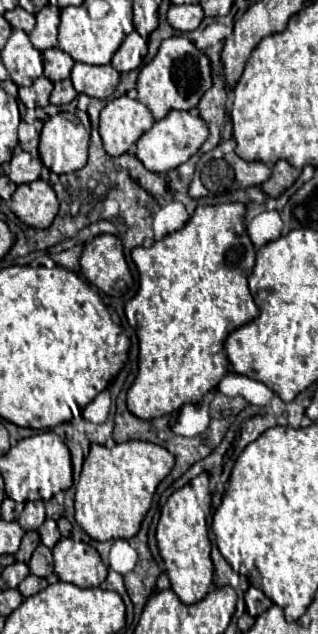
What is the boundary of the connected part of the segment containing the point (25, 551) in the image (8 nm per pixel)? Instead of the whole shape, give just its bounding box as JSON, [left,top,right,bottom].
[16,531,40,563]

